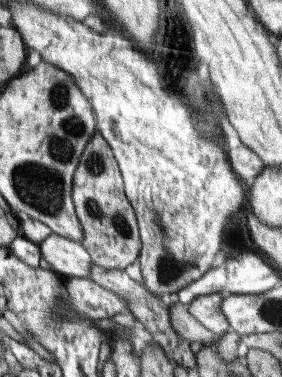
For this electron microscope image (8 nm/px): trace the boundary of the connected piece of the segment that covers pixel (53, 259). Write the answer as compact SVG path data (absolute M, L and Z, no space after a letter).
M52 232L39 243L40 257L66 277L89 278L93 264L90 254L79 241L72 241Z

